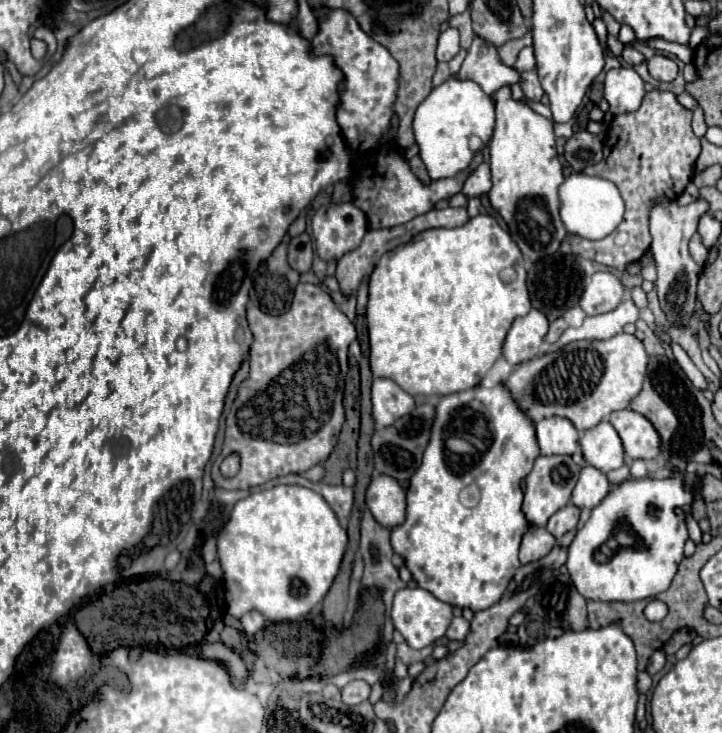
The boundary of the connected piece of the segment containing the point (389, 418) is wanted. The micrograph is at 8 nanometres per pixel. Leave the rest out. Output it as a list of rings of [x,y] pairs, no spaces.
[[[390,378],[372,382],[372,416],[378,426],[390,426],[414,408],[414,398]]]

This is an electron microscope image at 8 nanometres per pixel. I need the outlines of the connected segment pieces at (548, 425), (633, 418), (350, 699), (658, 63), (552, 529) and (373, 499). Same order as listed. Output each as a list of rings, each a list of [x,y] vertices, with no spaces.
[[[544,418],[534,424],[534,430],[540,456],[572,456],[578,450],[578,430],[572,426],[572,422],[568,422],[568,418]]]
[[[624,408],[624,410],[612,412],[608,422],[618,432],[624,444],[626,456],[654,460],[660,454],[660,436],[642,414],[630,408]]]
[[[352,680],[342,688],[342,700],[350,706],[356,706],[370,696],[370,684],[366,680]]]
[[[656,54],[648,60],[648,70],[650,70],[650,76],[660,82],[672,82],[678,74],[676,62],[666,56],[660,56],[660,54]]]
[[[570,502],[570,504],[566,504],[564,508],[560,508],[560,510],[548,520],[546,530],[548,530],[554,538],[562,538],[568,530],[576,528],[578,520],[580,520],[580,508],[572,506],[572,502]]]
[[[376,474],[372,478],[366,492],[366,504],[372,510],[374,518],[388,528],[404,522],[406,492],[394,478],[388,478],[386,474]]]

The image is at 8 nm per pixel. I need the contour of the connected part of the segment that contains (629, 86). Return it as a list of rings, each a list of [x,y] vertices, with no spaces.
[[[620,66],[608,70],[604,80],[604,98],[610,104],[610,112],[604,116],[604,122],[608,124],[616,114],[638,110],[644,94],[644,80],[634,68]]]

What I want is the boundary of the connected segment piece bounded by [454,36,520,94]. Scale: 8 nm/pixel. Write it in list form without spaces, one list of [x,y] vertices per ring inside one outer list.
[[[478,36],[474,38],[468,56],[454,78],[474,80],[486,94],[494,94],[502,86],[520,82],[520,74],[514,68],[504,66],[498,58],[498,50],[494,46],[488,46]]]

